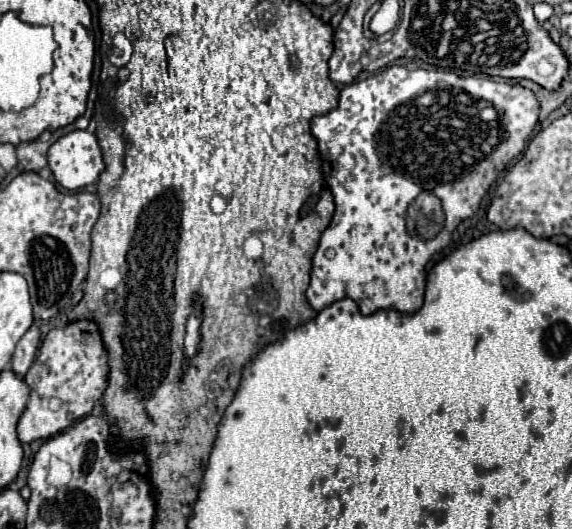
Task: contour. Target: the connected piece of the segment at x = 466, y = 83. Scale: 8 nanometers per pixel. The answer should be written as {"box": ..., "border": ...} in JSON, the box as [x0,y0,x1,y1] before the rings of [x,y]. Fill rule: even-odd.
{"box":[307,66,539,314],"border":[[[389,66],[365,80],[347,84],[341,90],[339,106],[311,120],[311,132],[319,142],[323,158],[325,182],[335,198],[335,214],[329,228],[321,234],[319,248],[313,256],[315,268],[311,270],[311,284],[307,288],[307,300],[317,312],[339,298],[355,300],[361,314],[373,314],[385,308],[417,312],[423,306],[427,262],[449,244],[451,232],[459,222],[479,210],[489,186],[505,166],[523,152],[537,124],[539,102],[529,88],[517,84],[516,79],[481,74],[461,77],[452,70],[407,70],[403,66]],[[483,106],[497,110],[503,132],[495,132],[495,124],[485,124],[479,118],[479,108]],[[423,190],[433,192],[445,210],[441,244],[411,238],[405,230],[405,210]]]}

